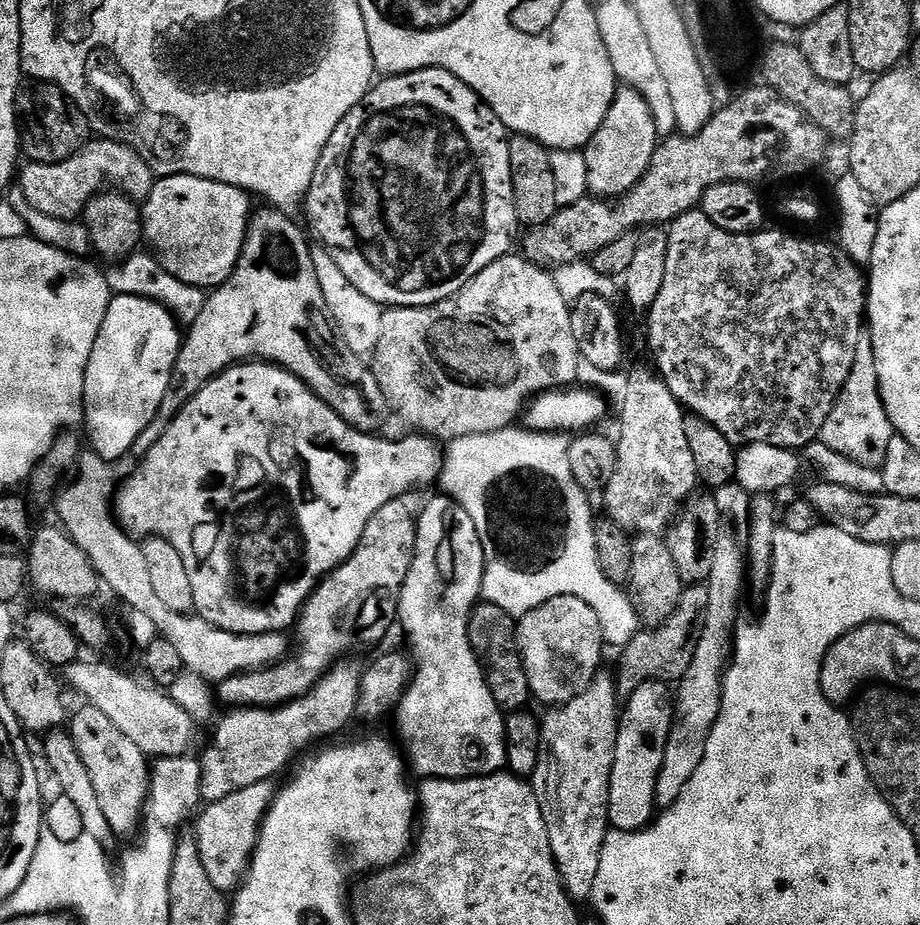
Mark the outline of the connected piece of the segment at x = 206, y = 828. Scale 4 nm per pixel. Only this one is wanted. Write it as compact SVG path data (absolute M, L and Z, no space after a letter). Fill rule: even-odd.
M271 779L263 780L209 803L196 824L194 839L200 851L200 860L210 882L221 893L231 893L243 881L248 865L252 863L252 851L260 838L260 825L264 823L264 815L271 808L278 791L277 785L272 783Z

